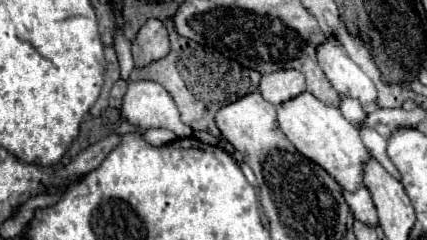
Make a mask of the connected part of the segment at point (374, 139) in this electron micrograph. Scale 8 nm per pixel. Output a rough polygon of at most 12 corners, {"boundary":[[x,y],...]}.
{"boundary":[[361,129],[361,139],[383,169],[399,179],[389,161],[387,141],[373,129]]}

